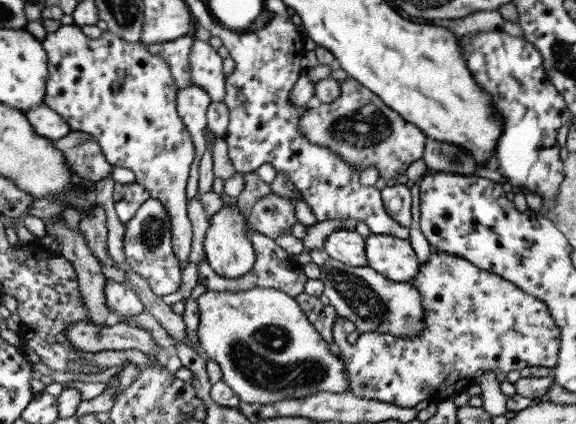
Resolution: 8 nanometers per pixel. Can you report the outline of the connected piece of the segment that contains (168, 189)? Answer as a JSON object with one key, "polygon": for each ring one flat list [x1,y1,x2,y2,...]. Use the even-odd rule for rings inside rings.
{"polygon":[[74,23,61,25,58,31,46,33,43,46,47,50,51,71,45,104,62,115,73,131,92,135,110,165,133,171,135,183,148,192,150,199,162,203,169,215,171,248,183,269,187,264,192,237,192,227,186,216,185,190,188,167,194,161,194,146,180,117,176,115,177,88,166,63,158,54,148,53,147,45,140,39,128,43,108,30,92,39]]}

